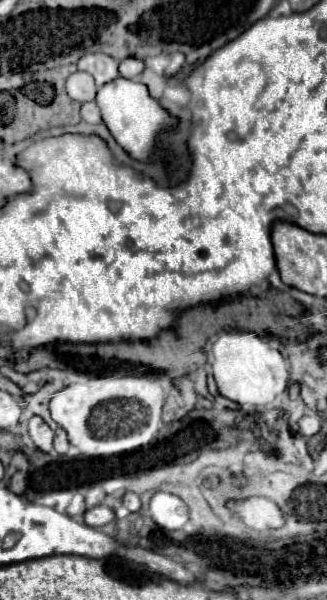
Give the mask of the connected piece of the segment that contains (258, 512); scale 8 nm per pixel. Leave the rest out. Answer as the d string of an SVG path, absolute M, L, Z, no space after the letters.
M247 498L241 502L231 502L229 506L249 528L259 532L281 528L285 524L283 510L267 498Z

